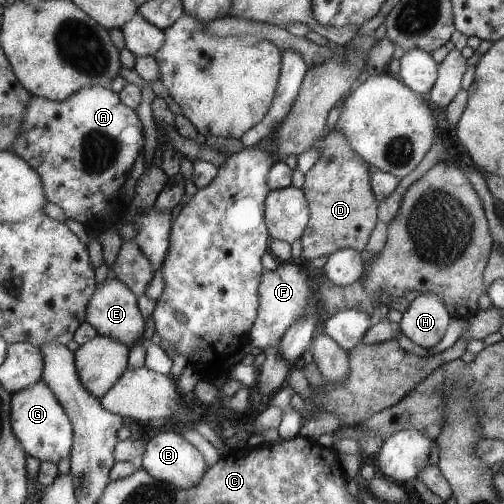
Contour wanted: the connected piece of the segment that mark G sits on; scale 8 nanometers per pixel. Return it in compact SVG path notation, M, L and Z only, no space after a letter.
M46 379L13 396L13 426L27 453L41 462L51 461L59 465L68 456L73 456L76 443L74 421Z

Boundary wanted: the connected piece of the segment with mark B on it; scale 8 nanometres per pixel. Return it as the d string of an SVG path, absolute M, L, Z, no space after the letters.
M176 432L152 433L150 440L144 444L143 454L138 463L149 473L149 476L174 484L179 490L198 485L208 468L203 454L187 442L186 435L176 434Z

